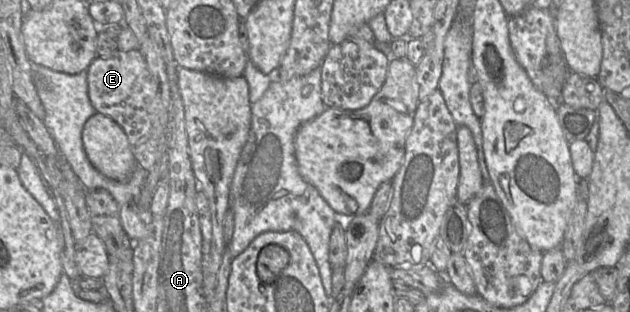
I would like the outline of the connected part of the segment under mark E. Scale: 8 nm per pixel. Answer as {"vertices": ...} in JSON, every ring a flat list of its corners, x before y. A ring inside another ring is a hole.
{"vertices":[[116,50,109,57,96,56,87,70,91,104,98,113,111,117,123,128,137,163,144,170,150,170,166,155,169,110,161,100,141,51]]}

